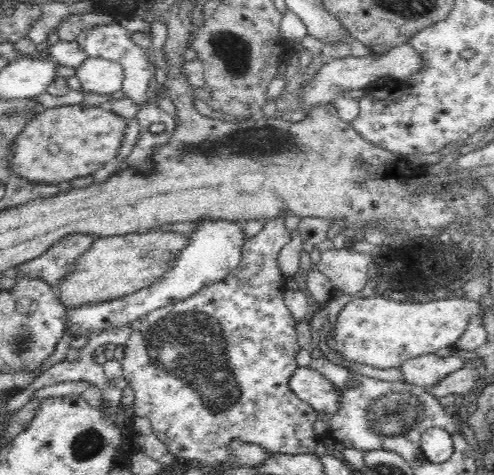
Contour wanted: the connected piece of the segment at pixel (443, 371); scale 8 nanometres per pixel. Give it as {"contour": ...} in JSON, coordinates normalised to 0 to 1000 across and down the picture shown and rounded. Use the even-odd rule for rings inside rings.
{"contour":[[[881,743],[854,745],[810,766],[816,800],[842,813],[870,817],[891,811],[915,783],[939,775],[939,756],[927,745],[889,752]]]}

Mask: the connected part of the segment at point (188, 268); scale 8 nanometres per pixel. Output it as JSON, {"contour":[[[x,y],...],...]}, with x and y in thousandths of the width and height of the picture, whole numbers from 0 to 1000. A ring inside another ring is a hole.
{"contour":[[[413,459],[413,463],[401,465],[397,488],[389,488],[381,520],[360,535],[356,554],[344,573],[336,573],[312,598],[247,627],[132,648],[132,699],[148,699],[152,707],[160,709],[180,707],[198,695],[227,695],[239,686],[255,686],[255,682],[267,682],[273,674],[296,665],[302,657],[397,619],[409,606],[417,606],[421,598],[439,596],[488,554],[490,522],[498,514],[492,478],[490,467],[474,463]]]}

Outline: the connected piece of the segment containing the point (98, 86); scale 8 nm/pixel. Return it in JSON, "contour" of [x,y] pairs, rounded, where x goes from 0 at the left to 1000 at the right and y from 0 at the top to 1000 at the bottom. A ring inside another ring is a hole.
{"contour":[[[178,120],[152,143],[152,158],[166,185],[198,198],[245,202],[251,141],[211,122]]]}

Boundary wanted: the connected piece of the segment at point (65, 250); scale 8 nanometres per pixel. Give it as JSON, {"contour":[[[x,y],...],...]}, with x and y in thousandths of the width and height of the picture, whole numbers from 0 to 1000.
{"contour":[[[140,493],[105,518],[87,539],[53,554],[38,556],[16,568],[18,581],[43,573],[47,581],[61,581],[89,589],[105,604],[117,598],[146,573],[146,560],[186,520],[198,503],[188,493]]]}

